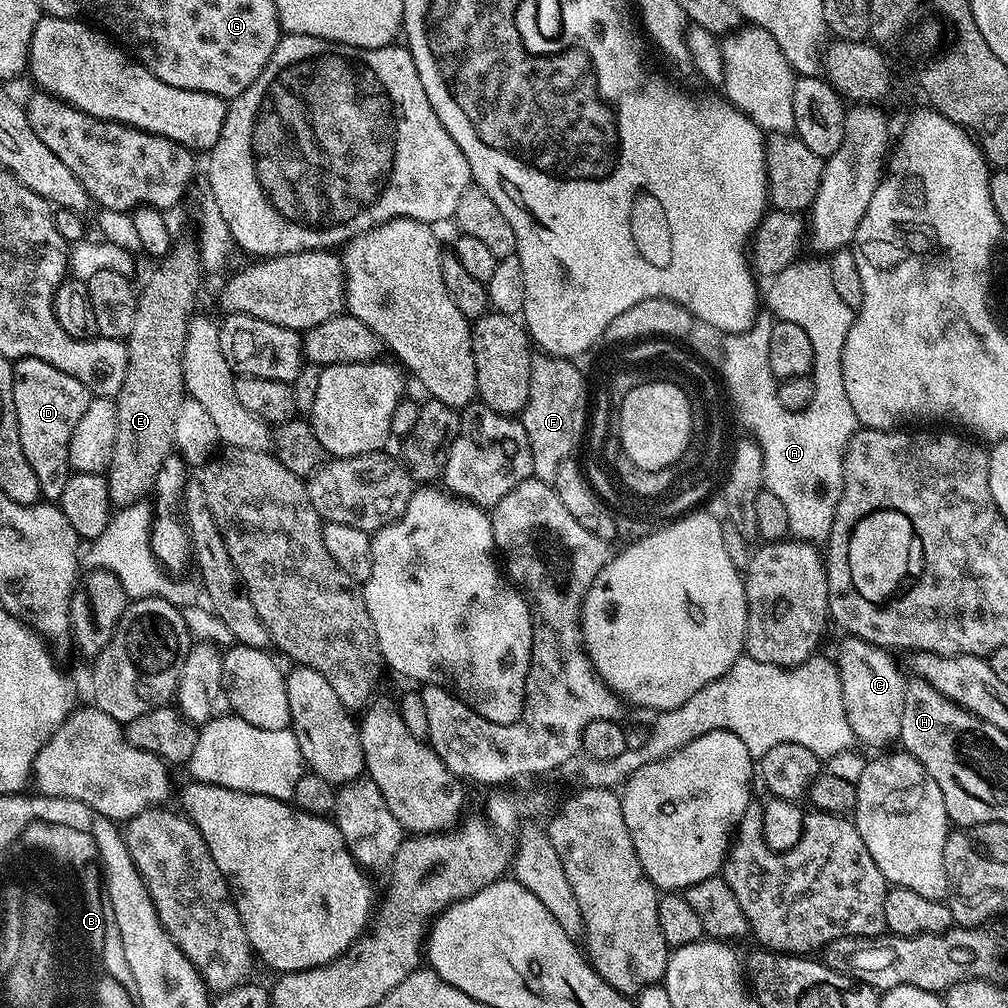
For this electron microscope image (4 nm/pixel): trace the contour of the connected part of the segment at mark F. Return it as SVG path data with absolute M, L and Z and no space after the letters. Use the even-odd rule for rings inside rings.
M533 356L530 366L530 398L522 413L522 423L526 438L530 442L530 462L532 476L551 485L558 474L558 466L573 455L576 443L581 443L586 432L589 415L583 410L582 385L578 380L570 380L570 390L562 388L562 400L558 402L558 361L537 360ZM578 398L578 402L570 402Z

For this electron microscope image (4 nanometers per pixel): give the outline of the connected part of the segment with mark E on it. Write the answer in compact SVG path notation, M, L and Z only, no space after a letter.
M177 243L168 255L157 263L160 265L149 274L144 289L139 289L136 298L134 326L130 329L126 341L126 378L122 382L122 390L114 398L118 406L118 431L114 433L114 454L110 458L110 466L106 473L110 502L116 510L143 501L155 489L158 470L162 470L162 462L166 462L166 458L176 447L175 427L179 411L186 399L182 350L188 333L188 321L197 311L196 295L200 292L200 272L202 273L197 245L179 244Z

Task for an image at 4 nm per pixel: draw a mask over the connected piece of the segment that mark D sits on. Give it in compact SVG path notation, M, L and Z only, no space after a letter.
M42 358L15 361L12 381L22 454L26 454L26 462L30 462L30 470L34 470L38 478L41 497L48 502L58 502L68 477L73 473L70 466L70 434L74 434L74 426L78 426L82 414L86 414L86 406L90 406L93 395L86 385L78 382L78 378L62 374L58 366L42 362Z

